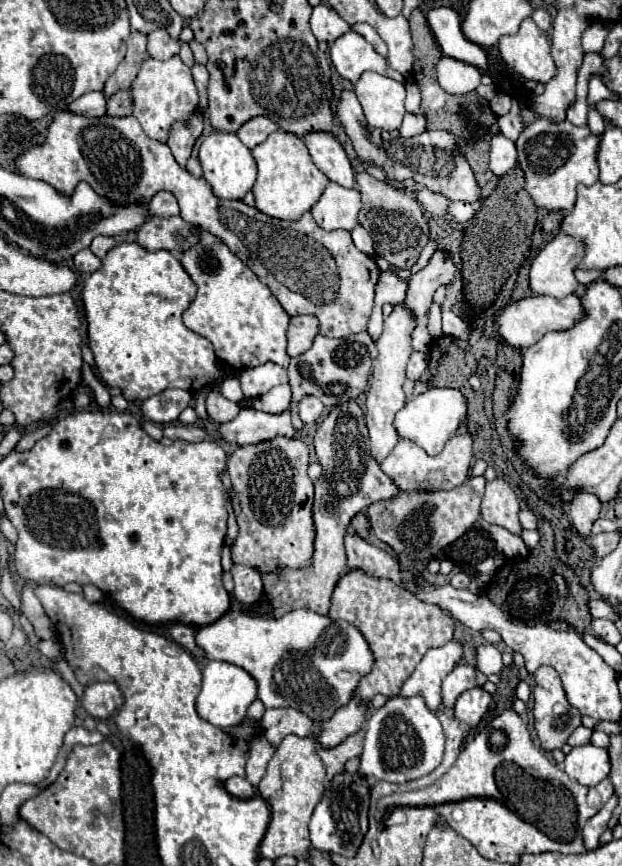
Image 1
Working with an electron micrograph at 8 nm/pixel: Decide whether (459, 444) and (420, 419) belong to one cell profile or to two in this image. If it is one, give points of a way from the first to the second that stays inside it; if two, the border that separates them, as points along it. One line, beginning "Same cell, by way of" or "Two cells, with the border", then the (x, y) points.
Two cells, with the border (399, 438), (408, 439), (408, 441), (416, 443), (418, 447), (422, 447), (428, 455), (436, 456), (444, 450), (445, 444), (457, 434)

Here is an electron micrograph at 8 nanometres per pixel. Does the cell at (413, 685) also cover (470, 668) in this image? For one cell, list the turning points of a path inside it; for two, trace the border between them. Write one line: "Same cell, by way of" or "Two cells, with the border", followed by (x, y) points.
Two cells, with the border (442, 709), (441, 684), (443, 683), (443, 680), (446, 678), (446, 675), (448, 675), (448, 673), (452, 671), (452, 669), (461, 660), (465, 658)

